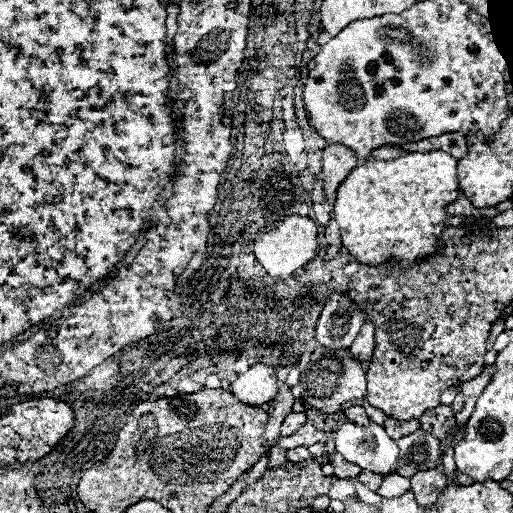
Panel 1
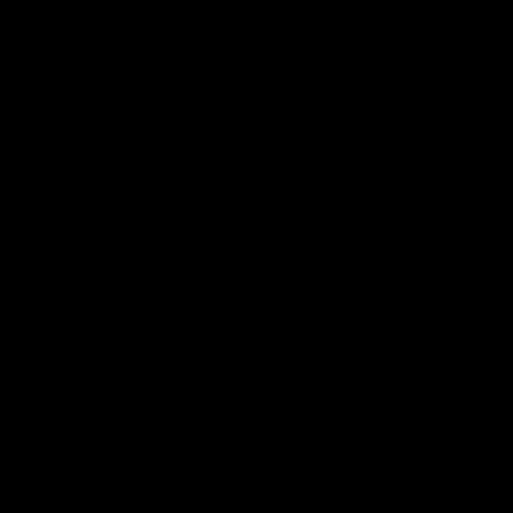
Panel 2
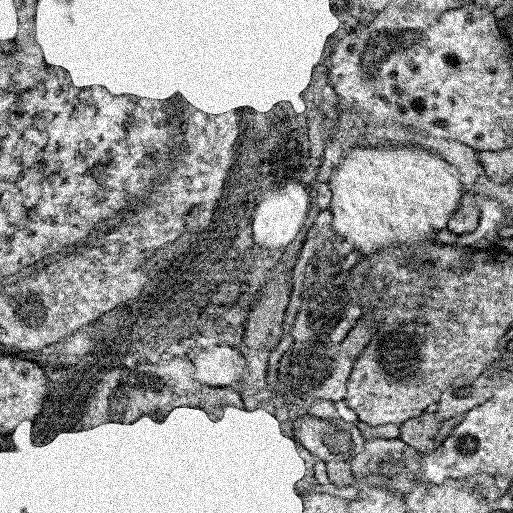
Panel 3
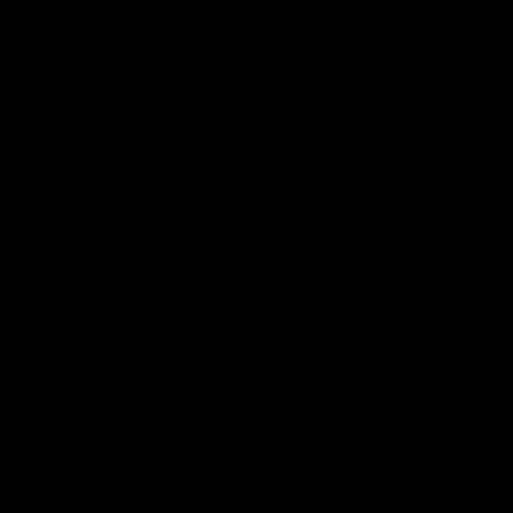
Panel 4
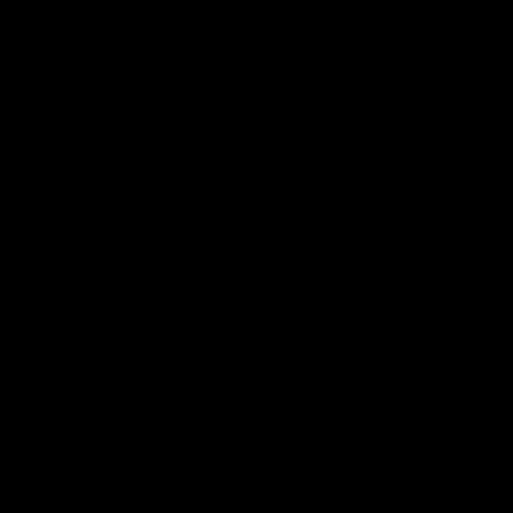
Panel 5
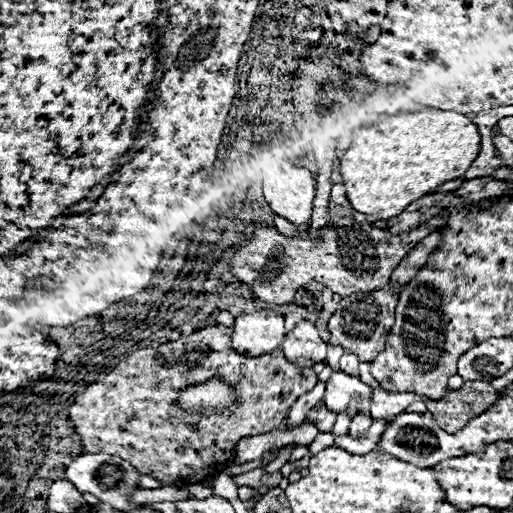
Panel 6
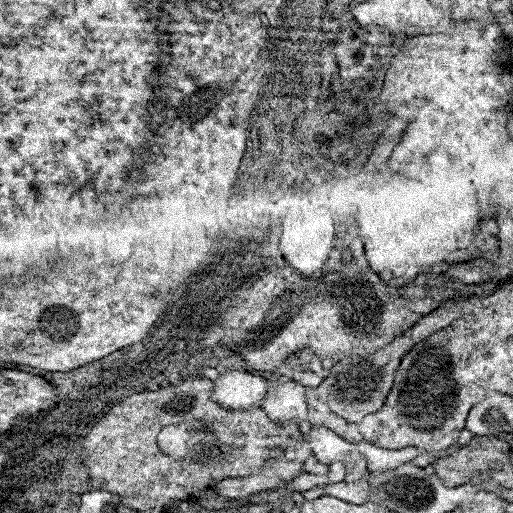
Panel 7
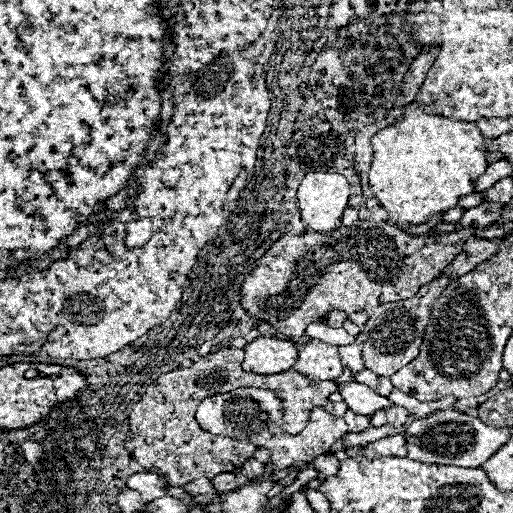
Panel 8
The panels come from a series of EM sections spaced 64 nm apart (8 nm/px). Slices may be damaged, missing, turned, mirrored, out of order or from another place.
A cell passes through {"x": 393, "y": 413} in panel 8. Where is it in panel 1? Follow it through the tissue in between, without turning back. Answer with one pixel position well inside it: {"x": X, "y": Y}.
{"x": 370, "y": 479}

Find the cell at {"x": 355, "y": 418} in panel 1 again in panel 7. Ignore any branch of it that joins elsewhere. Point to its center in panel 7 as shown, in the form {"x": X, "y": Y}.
{"x": 338, "y": 424}

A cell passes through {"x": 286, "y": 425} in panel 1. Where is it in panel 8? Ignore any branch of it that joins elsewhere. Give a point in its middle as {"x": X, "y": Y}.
{"x": 319, "y": 362}

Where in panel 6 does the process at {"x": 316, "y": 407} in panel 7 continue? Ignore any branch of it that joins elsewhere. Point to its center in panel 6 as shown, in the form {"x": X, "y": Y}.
{"x": 334, "y": 351}

